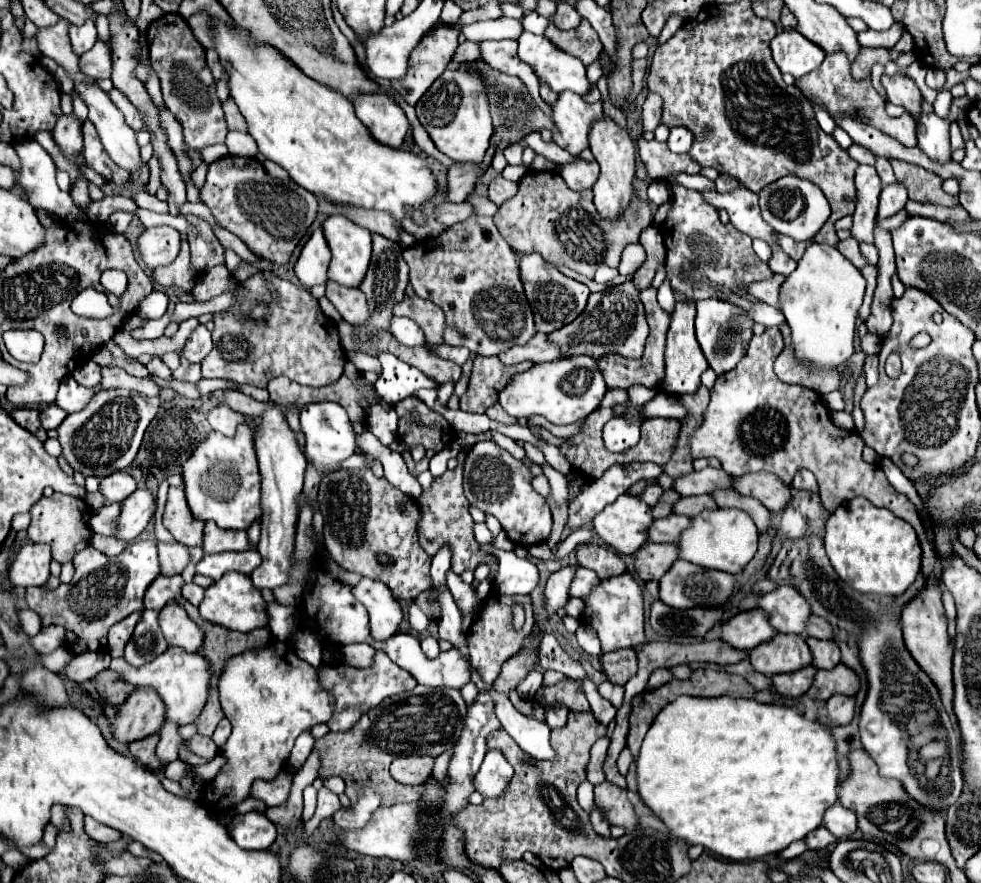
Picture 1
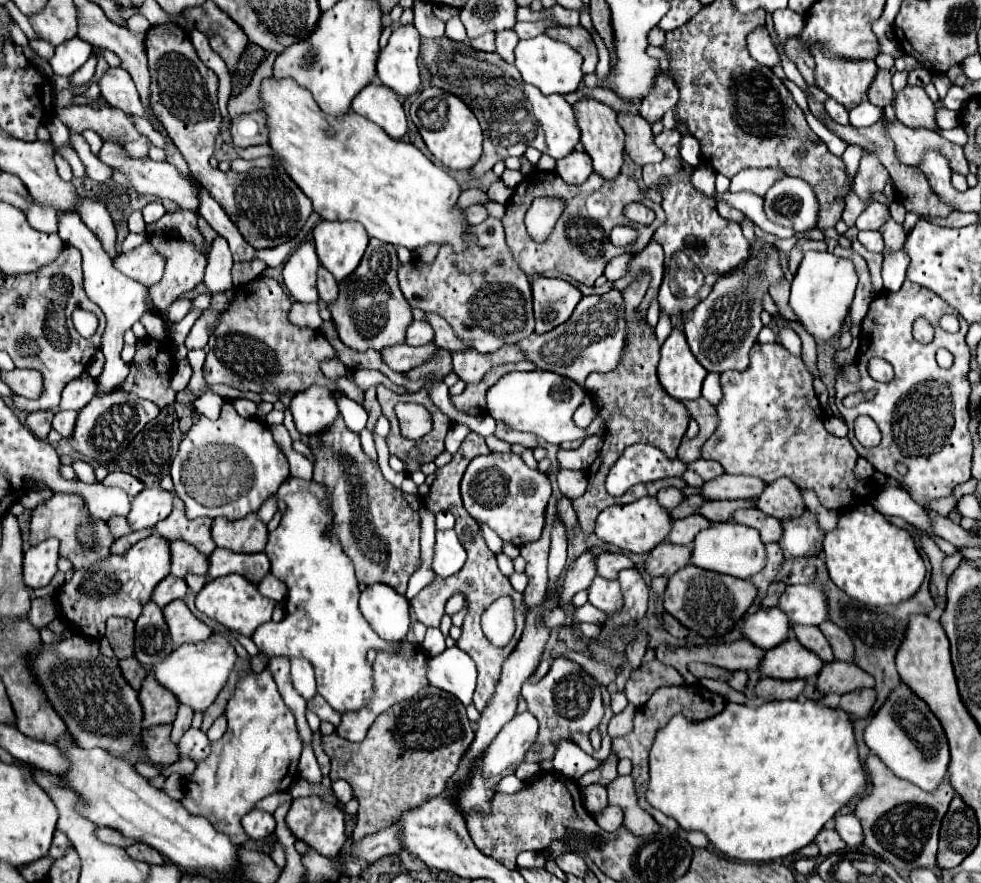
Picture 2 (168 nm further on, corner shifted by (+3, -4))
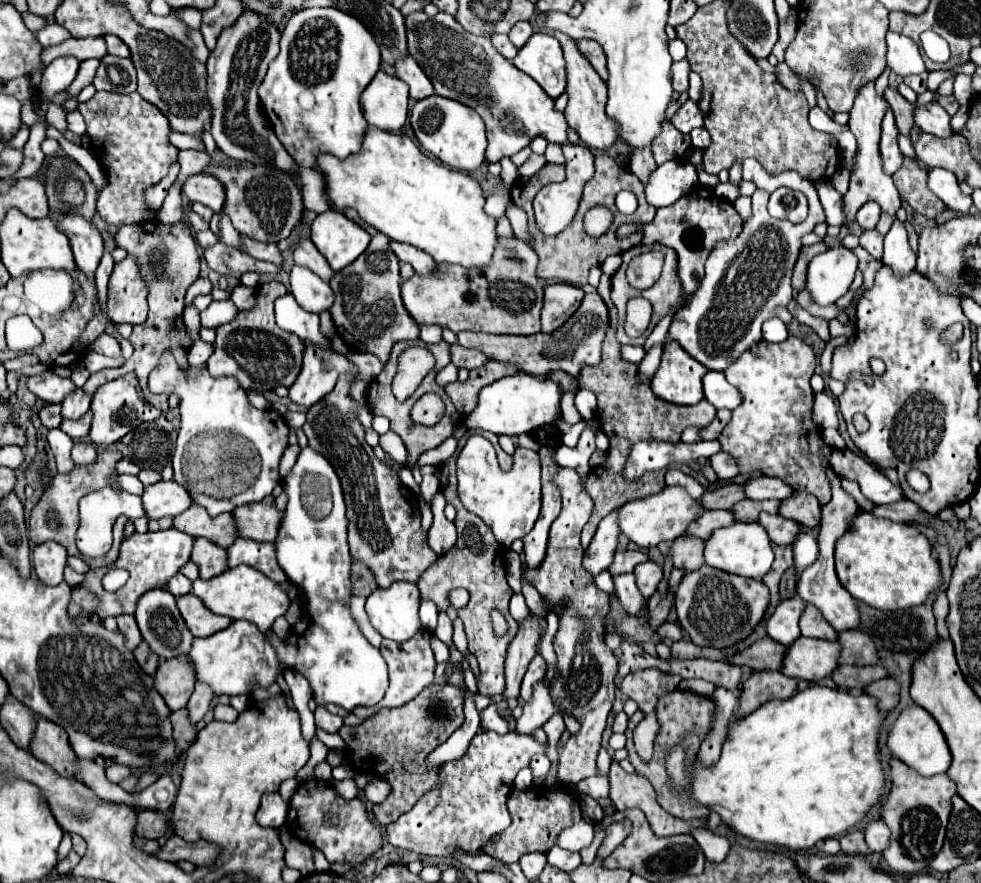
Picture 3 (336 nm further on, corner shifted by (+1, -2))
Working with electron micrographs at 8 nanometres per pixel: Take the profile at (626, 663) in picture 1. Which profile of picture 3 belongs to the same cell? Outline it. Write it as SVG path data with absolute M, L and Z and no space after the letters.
M654 593L648 601L648 627L652 631L656 631L668 617L668 611L670 611L670 593L666 593L664 597L660 597L658 593Z

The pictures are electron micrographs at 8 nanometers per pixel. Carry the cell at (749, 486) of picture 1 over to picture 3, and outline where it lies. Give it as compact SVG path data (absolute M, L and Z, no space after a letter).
M794 489L794 493L780 503L778 513L782 517L792 519L792 521L796 521L804 527L810 527L810 529L814 529L820 523L820 503L818 503L818 499L810 493L806 493L806 491L800 491L800 489Z

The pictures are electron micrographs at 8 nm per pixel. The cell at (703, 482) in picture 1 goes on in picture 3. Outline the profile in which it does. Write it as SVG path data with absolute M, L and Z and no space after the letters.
M756 477L756 479L748 479L744 483L744 493L748 499L788 499L792 495L792 487L788 487L784 481L776 479L776 477Z

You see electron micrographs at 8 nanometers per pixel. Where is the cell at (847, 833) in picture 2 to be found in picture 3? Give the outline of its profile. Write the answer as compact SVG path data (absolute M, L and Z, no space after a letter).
M876 819L876 821L870 821L866 827L864 827L864 839L866 839L866 845L868 849L872 851L882 851L888 843L888 837L890 837L890 829L886 829L886 825Z

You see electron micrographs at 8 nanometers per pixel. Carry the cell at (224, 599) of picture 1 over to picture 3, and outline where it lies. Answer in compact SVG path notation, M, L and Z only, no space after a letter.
M240 565L240 567L234 567L234 569L228 569L224 571L222 575L216 575L208 581L204 579L196 579L194 581L194 589L192 593L196 597L202 599L202 603L216 615L226 615L234 621L238 619L244 619L244 621L250 621L258 627L258 631L266 633L274 619L284 615L288 605L290 605L290 599L286 593L282 593L282 589L278 589L278 583L270 581L268 577L264 577L262 573L258 573L256 569L250 569L246 565Z

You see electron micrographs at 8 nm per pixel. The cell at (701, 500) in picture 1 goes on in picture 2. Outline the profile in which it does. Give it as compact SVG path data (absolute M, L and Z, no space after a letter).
M708 501L700 507L698 513L714 523L714 521L730 521L734 511L752 507L756 507L752 501Z

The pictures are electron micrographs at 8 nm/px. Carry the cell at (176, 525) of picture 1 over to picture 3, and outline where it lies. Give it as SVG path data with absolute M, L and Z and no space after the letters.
M190 505L184 513L174 517L172 523L174 529L188 533L192 537L206 537L218 547L230 547L234 539L238 537L234 531L234 519L232 513L222 513L218 517L210 517L206 509L200 505Z

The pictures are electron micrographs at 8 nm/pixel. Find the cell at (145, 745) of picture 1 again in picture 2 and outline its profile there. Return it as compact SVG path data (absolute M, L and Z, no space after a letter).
M156 725L144 729L142 743L154 765L172 765L180 759L178 745L170 741L172 725Z

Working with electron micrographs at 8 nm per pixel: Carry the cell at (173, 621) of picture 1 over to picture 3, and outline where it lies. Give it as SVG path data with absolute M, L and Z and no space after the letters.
M192 593L176 597L176 605L194 637L210 637L214 631L222 631L226 625L232 623L230 617L218 617L210 613Z

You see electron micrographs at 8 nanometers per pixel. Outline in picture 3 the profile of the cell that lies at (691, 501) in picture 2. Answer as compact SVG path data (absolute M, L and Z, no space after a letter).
M724 485L718 491L706 491L700 499L702 509L730 509L736 501L744 499L742 485Z

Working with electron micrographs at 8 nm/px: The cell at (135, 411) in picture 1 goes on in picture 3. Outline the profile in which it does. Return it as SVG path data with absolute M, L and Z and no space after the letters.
M134 375L122 377L118 381L110 381L102 387L98 387L98 391L92 397L92 429L90 429L90 443L94 443L98 449L108 449L112 443L116 443L118 439L122 439L126 433L130 433L132 429L136 429L140 423L144 421L152 421L156 419L162 411L156 409L154 405L150 405L144 397L142 391L138 391L138 381Z

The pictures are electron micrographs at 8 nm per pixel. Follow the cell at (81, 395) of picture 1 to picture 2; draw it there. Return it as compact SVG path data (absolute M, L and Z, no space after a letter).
M66 213L64 217L60 217L58 221L58 235L66 245L72 245L76 249L80 249L82 253L82 269L84 269L84 289L86 295L104 311L106 315L106 329L104 329L104 339L102 339L102 353L106 357L106 365L102 375L98 377L98 393L110 393L114 391L128 375L128 365L120 359L120 351L124 347L124 333L126 329L130 329L146 311L152 311L152 301L148 295L148 289L132 279L126 279L120 271L116 271L116 267L112 265L112 259L106 255L106 251L102 249L102 243L98 241L98 237L84 227L80 215L76 213Z

